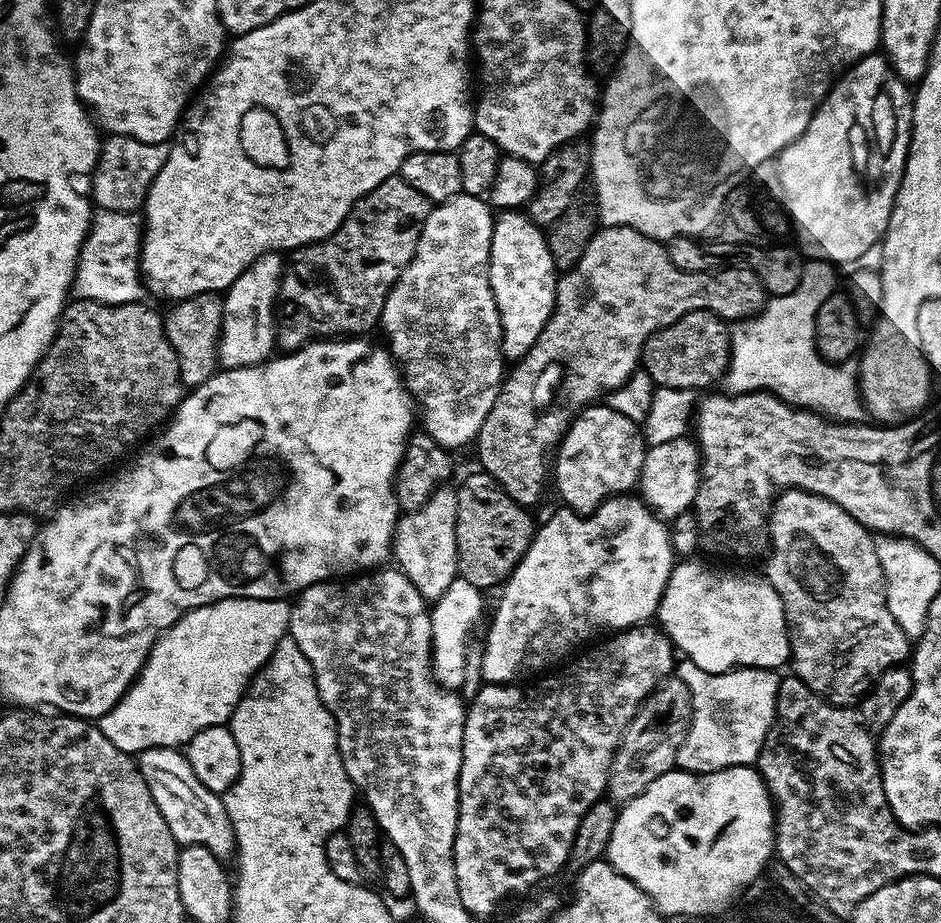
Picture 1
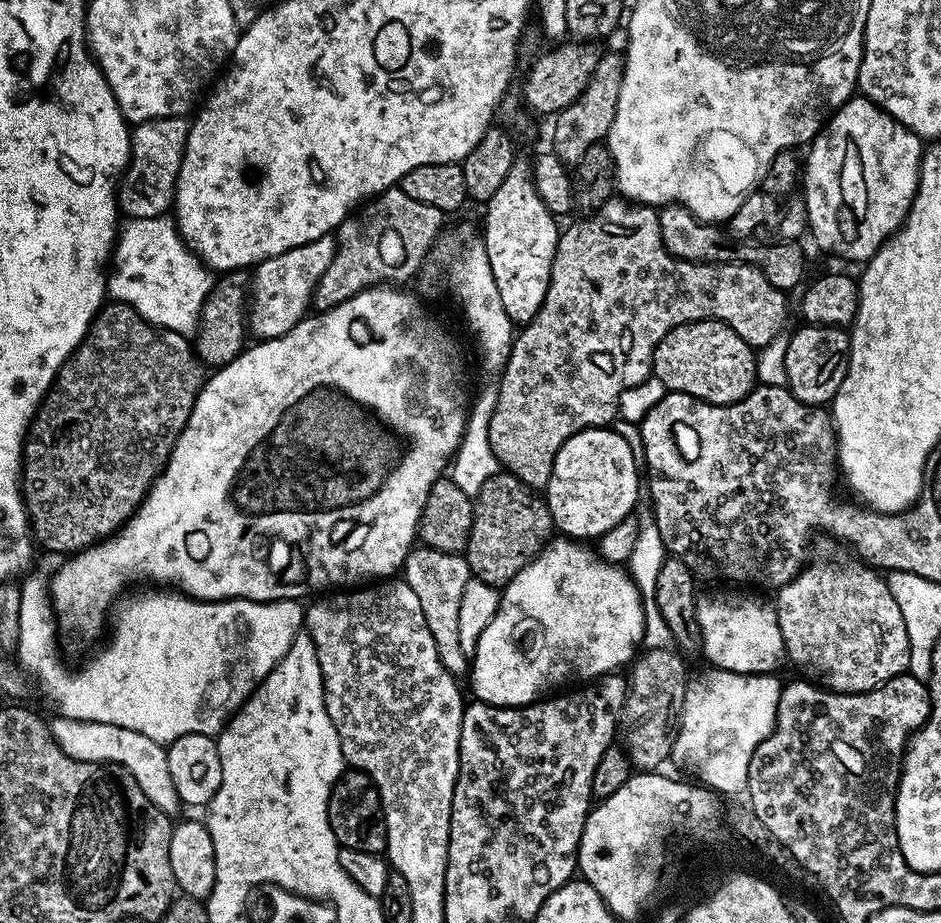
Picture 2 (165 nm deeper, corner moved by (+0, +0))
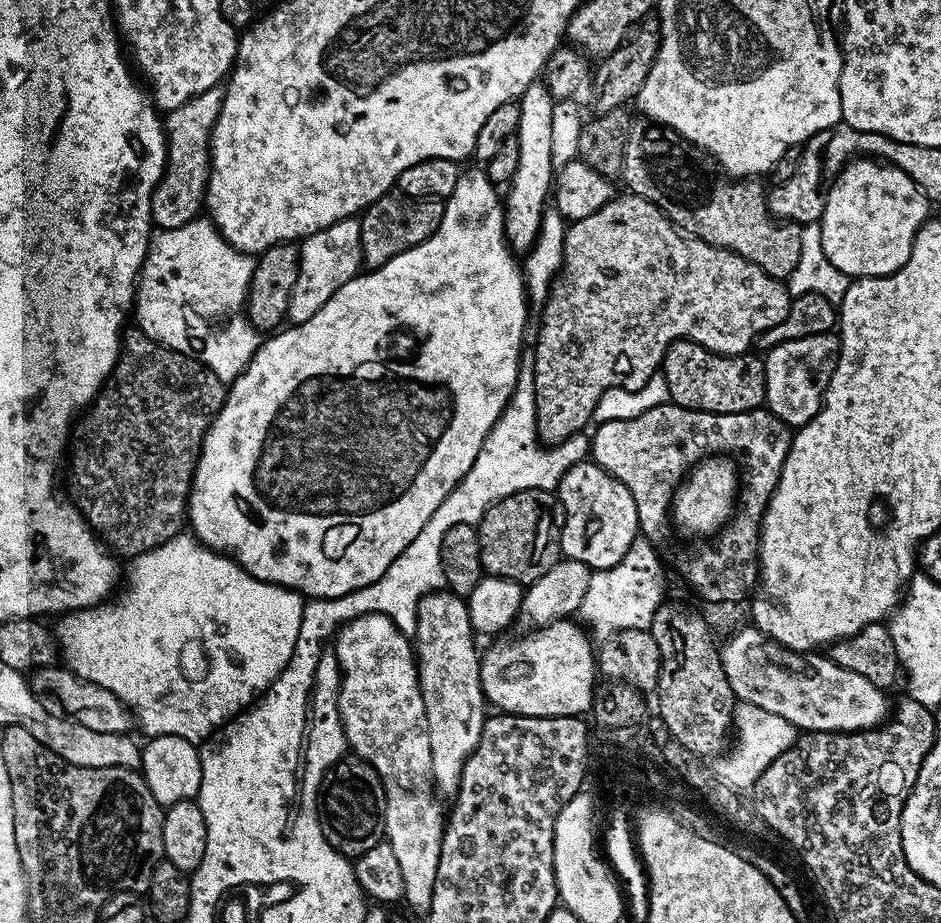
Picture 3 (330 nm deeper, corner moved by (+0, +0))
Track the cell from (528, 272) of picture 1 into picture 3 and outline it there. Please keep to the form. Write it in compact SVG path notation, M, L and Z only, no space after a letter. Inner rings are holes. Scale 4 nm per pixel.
M545 83L532 84L523 92L518 101L520 120L516 123L515 138L518 142L518 170L507 185L504 205L504 239L513 253L524 254L536 243L540 233L540 223L550 200L554 183L551 146L554 143L554 99Z

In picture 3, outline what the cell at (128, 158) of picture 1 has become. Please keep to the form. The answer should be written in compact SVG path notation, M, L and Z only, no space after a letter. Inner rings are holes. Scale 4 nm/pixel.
M217 86L190 98L163 117L164 139L168 141L168 160L158 186L152 191L152 223L157 229L186 226L197 219L205 207L208 170L212 162L212 131L222 110L223 87Z

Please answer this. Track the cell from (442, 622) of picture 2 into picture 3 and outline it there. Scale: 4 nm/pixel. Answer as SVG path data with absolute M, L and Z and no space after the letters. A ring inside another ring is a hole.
M433 590L420 599L416 611L416 631L414 633L414 655L420 673L420 693L426 706L426 722L430 734L430 758L432 759L432 783L441 797L455 797L460 785L460 775L468 756L476 749L478 738L484 729L486 701L480 681L481 653L476 652L476 644L465 597L455 596L447 590Z

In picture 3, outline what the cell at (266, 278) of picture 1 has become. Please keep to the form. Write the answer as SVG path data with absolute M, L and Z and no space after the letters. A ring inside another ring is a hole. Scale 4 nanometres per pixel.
M359 219L340 220L303 237L299 250L298 282L294 282L294 290L290 290L287 315L292 324L301 324L306 322L306 318L314 318L314 314L318 314L318 310L322 310L322 306L330 302L332 295L342 286L346 286L346 282L353 280L361 271L364 255Z

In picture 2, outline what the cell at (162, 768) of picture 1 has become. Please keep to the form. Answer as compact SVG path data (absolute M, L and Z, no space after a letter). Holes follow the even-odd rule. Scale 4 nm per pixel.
M57 715L56 721L50 724L53 740L70 758L82 762L98 762L99 764L117 764L132 775L142 786L142 794L158 806L158 810L175 814L182 808L180 795L174 790L174 782L168 769L168 749L165 745L146 738L146 734L138 734L138 730L126 730L122 726L110 726L102 722L82 722L74 718Z

